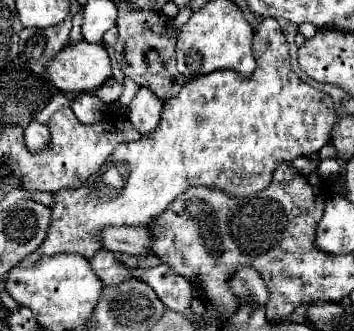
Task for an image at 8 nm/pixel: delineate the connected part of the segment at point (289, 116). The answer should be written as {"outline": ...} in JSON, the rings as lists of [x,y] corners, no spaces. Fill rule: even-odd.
{"outline":[[[264,19],[256,33],[254,33],[254,43],[252,43],[252,49],[254,49],[254,57],[256,57],[256,71],[252,77],[248,79],[240,79],[240,75],[236,75],[234,71],[214,71],[212,75],[204,75],[204,77],[198,77],[198,79],[190,79],[182,91],[168,99],[164,103],[164,109],[162,109],[162,119],[160,119],[160,125],[154,129],[154,133],[150,135],[142,135],[138,141],[132,141],[132,143],[122,143],[116,147],[116,153],[112,155],[112,159],[108,163],[104,163],[104,167],[100,167],[100,171],[96,175],[90,175],[88,181],[84,181],[78,189],[74,187],[66,187],[66,189],[60,189],[54,193],[54,207],[52,207],[52,221],[48,225],[48,231],[46,231],[46,237],[44,237],[44,243],[32,253],[28,255],[28,259],[22,259],[16,267],[34,267],[36,261],[42,257],[42,255],[56,255],[56,253],[90,253],[90,255],[96,255],[96,251],[104,249],[104,245],[100,243],[100,231],[106,229],[106,227],[122,227],[122,225],[148,225],[152,219],[156,219],[156,215],[162,215],[164,209],[168,209],[168,205],[180,195],[184,193],[186,189],[190,187],[208,187],[208,189],[218,189],[218,191],[224,191],[226,195],[230,197],[248,197],[252,193],[258,193],[262,189],[266,189],[272,181],[272,173],[276,171],[276,167],[282,163],[282,161],[292,161],[300,155],[312,155],[312,153],[318,153],[322,149],[322,145],[326,145],[330,141],[330,135],[332,135],[332,127],[338,119],[338,113],[334,109],[334,101],[332,97],[328,97],[328,93],[320,91],[320,89],[314,89],[310,87],[308,83],[300,81],[296,77],[296,73],[292,71],[292,61],[290,61],[290,53],[288,53],[288,43],[286,43],[286,37],[280,29],[280,23],[276,19]]]}

